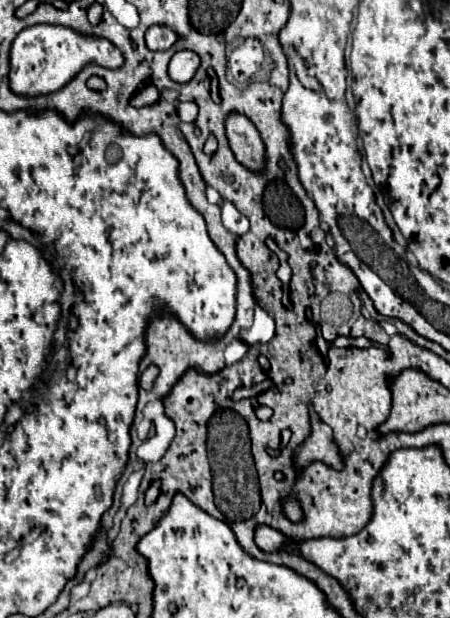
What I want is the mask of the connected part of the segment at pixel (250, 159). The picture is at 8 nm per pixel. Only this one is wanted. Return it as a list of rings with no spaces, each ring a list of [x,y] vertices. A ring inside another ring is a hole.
[[[231,112],[225,118],[225,130],[237,162],[249,170],[261,170],[265,162],[265,146],[253,122],[239,112]]]

